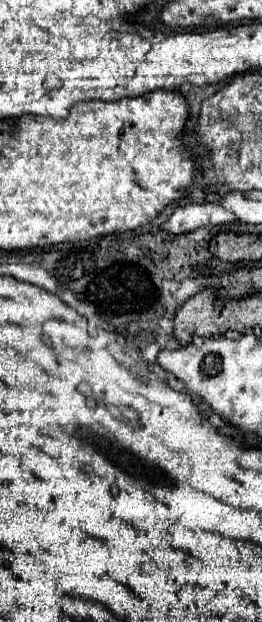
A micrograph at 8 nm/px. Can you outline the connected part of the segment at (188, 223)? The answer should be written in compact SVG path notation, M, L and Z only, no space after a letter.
M187 204L169 216L169 220L163 224L163 230L171 234L185 234L201 226L231 224L235 220L237 218L233 218L233 212L225 210L221 204Z

